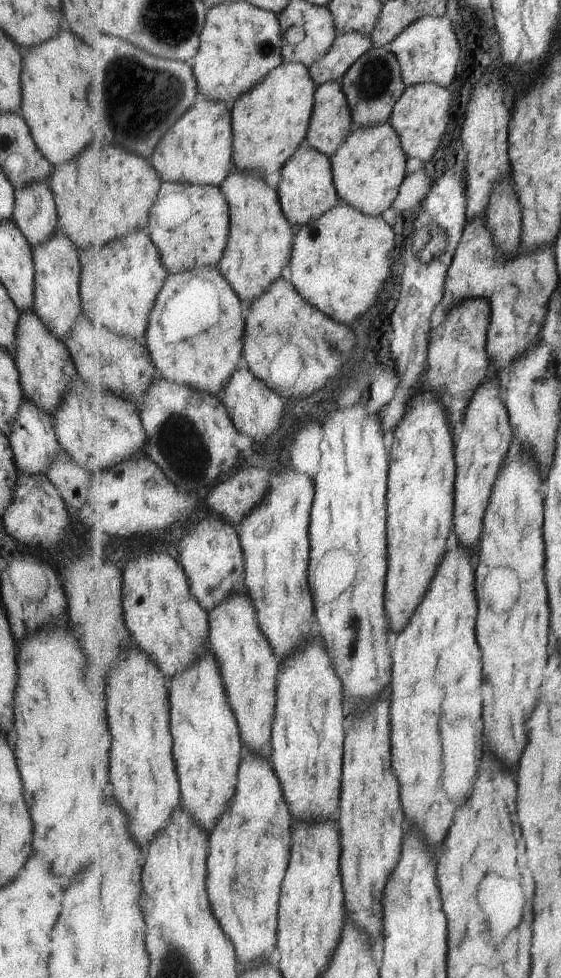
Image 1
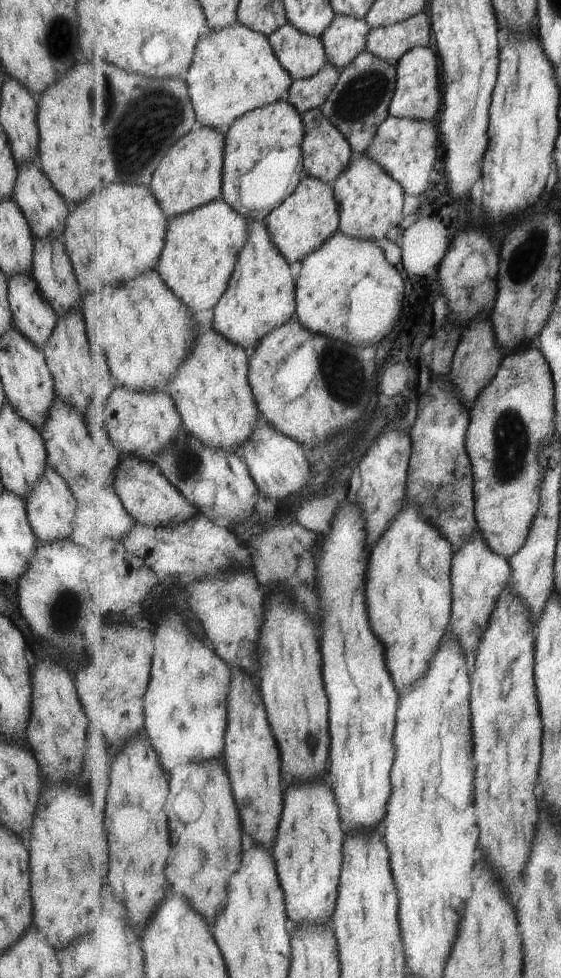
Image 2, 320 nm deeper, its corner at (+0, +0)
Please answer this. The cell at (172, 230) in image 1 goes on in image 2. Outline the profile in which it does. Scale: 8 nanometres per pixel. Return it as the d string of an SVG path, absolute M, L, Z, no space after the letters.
M217 200L169 222L167 246L161 254L159 274L191 312L207 312L215 308L223 298L240 254L250 237L249 230L247 220L223 200Z

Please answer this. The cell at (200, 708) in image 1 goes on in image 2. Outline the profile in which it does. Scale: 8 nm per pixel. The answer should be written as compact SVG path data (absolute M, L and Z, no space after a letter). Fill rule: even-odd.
M213 760L205 764L179 766L169 776L167 816L171 818L173 855L169 854L167 858L166 877L173 884L173 890L179 890L179 894L183 894L183 898L187 898L187 902L191 902L195 910L199 910L199 914L207 918L207 922L215 924L219 910L223 910L227 904L229 880L239 870L243 854L243 828L233 798L233 788L223 766ZM191 846L199 846L203 868L191 868L189 864L193 864L193 860L185 860L183 866L183 850Z

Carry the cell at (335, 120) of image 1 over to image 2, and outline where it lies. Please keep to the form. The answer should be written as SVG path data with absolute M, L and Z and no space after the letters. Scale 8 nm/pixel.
M321 108L307 111L302 115L302 121L306 130L306 136L302 142L305 176L334 184L354 160L355 150L346 136L323 114Z

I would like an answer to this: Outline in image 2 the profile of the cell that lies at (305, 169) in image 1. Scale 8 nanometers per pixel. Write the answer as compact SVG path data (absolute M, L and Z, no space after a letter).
M304 175L291 198L265 217L265 224L274 245L283 256L290 263L297 260L303 262L340 230L341 219L338 202L334 195L334 185Z

